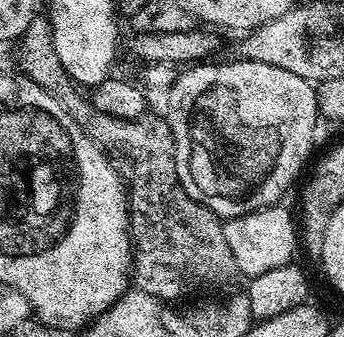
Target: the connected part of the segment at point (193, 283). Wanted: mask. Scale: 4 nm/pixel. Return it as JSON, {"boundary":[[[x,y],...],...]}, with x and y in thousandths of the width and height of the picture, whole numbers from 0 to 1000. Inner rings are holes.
{"boundary":[[[99,56],[76,98],[67,101],[49,142],[55,148],[52,190],[64,199],[55,202],[61,223],[105,243],[105,255],[116,255],[131,273],[169,294],[174,315],[186,315],[186,326],[198,326],[198,338],[209,338],[209,350],[227,365],[233,386],[244,386],[244,398],[256,398],[256,409],[328,475],[331,496],[343,501],[372,561],[378,674],[384,680],[378,718],[384,727],[387,852],[448,878],[462,896],[477,896],[500,872],[552,884],[567,875],[561,866],[608,869],[599,866],[608,855],[634,855],[642,843],[663,840],[677,819],[689,822],[695,804],[686,789],[686,766],[674,766],[674,742],[651,706],[648,656],[625,629],[561,593],[535,564],[535,552],[512,516],[506,412],[494,365],[468,341],[427,338],[392,356],[363,356],[337,350],[326,338],[302,338],[302,326],[291,326],[273,312],[270,294],[250,288],[247,297],[235,285],[241,276],[212,246],[195,243],[189,234],[169,237],[174,193],[157,145],[157,95],[145,83],[142,56]]]}

